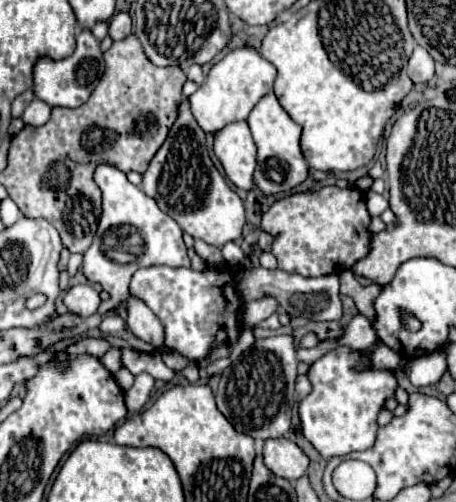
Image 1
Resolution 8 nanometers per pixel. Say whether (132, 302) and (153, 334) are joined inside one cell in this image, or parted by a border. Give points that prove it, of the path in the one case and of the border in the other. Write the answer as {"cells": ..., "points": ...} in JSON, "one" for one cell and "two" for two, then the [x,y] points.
{"cells":"one","points":[[146,318]]}

